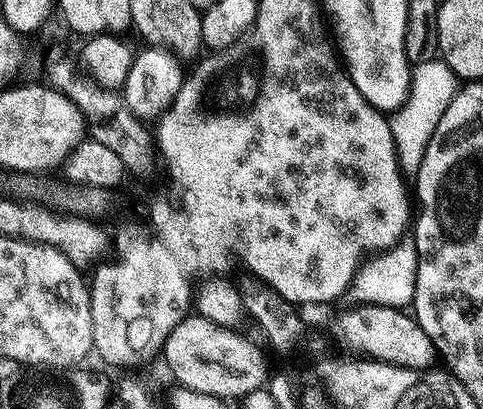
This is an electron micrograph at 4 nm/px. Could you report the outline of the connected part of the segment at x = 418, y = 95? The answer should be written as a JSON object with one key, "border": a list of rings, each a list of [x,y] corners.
{"border":[[[442,59],[414,65],[411,70],[408,98],[401,108],[388,118],[393,142],[397,145],[397,164],[405,171],[415,171],[420,167],[431,135],[459,88],[459,78]]]}

